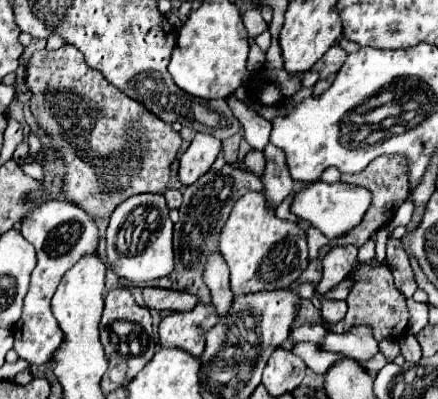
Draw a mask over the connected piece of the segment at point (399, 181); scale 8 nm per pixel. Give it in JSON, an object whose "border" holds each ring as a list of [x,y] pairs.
{"border":[[[385,155],[385,157],[375,159],[375,161],[373,161],[369,167],[365,167],[361,173],[343,175],[341,181],[369,189],[371,195],[373,195],[373,199],[371,199],[371,207],[369,207],[369,211],[365,213],[363,221],[361,221],[357,227],[353,227],[349,233],[345,233],[345,235],[341,235],[341,237],[329,241],[329,245],[331,245],[331,247],[335,247],[335,245],[355,245],[355,247],[357,247],[357,245],[367,243],[367,241],[373,237],[375,231],[379,231],[381,227],[385,227],[385,225],[393,219],[395,211],[405,203],[405,199],[407,199],[407,195],[409,195],[409,177],[407,177],[407,173],[409,173],[409,171],[407,171],[407,165],[405,165],[405,159],[403,159],[403,157],[399,157],[399,155],[397,155],[397,157],[395,157],[395,155]]]}

